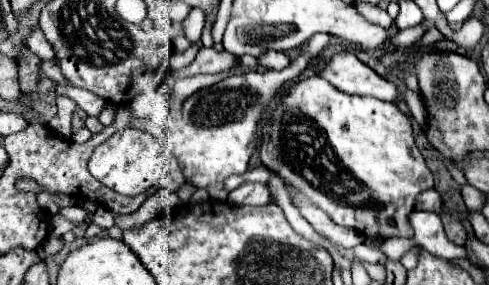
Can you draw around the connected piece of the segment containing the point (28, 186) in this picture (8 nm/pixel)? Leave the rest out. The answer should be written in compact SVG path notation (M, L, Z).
M18 178L16 188L18 188L20 192L34 192L34 194L42 192L42 186L40 186L36 180L32 180L32 178Z

